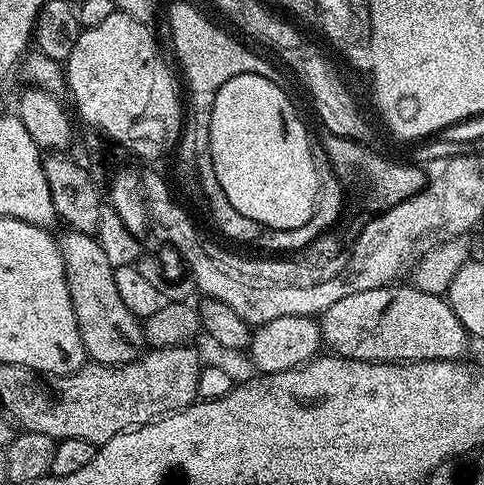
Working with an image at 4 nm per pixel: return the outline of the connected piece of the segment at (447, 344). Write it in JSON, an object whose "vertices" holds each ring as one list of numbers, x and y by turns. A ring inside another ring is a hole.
{"vertices":[[408,283,382,285,379,289,356,291,356,295,347,295,320,314,320,328,325,348,353,361,456,361,465,354,462,352,468,342,466,328,460,319,456,319,445,296,420,291]]}

